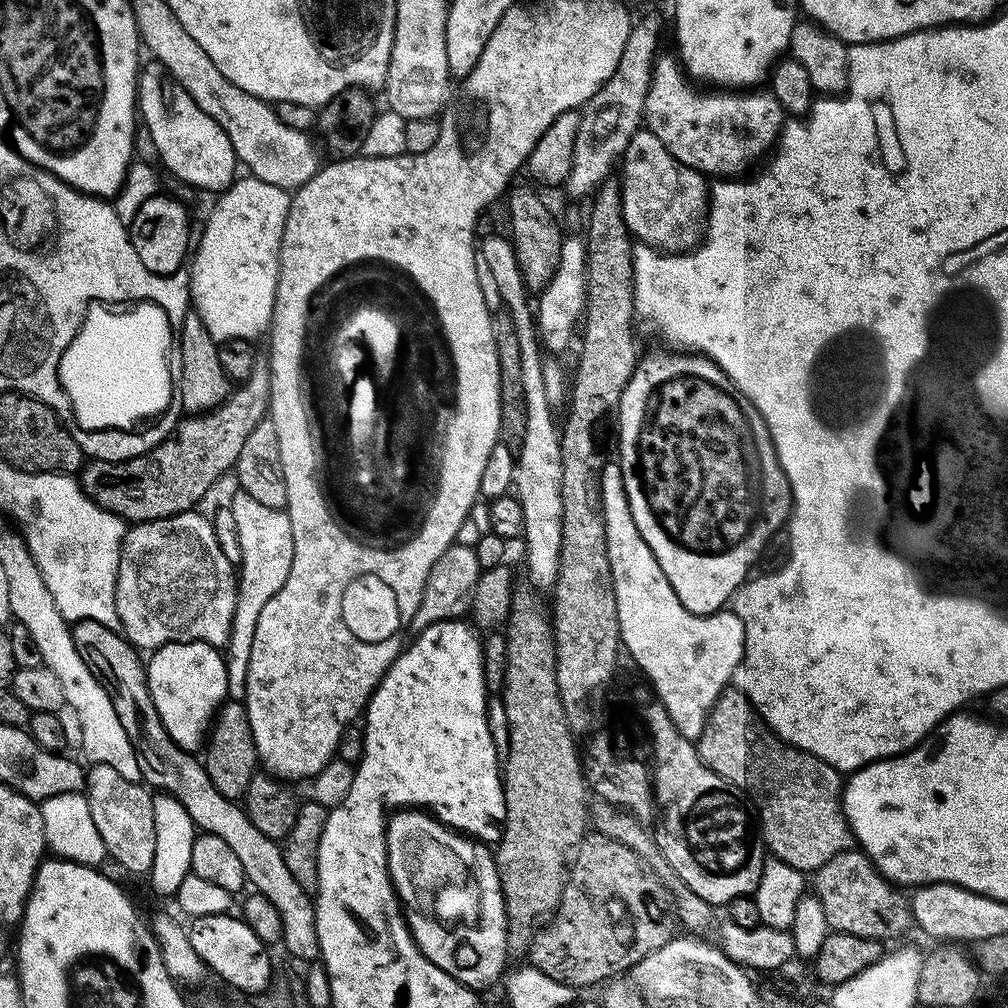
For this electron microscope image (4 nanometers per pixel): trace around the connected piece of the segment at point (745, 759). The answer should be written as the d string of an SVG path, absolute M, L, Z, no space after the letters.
M736 687L725 688L723 694L714 702L708 715L708 724L700 735L698 747L702 762L710 766L714 774L738 786L748 796L749 801L754 802L758 809L760 839L763 840L765 849L786 866L803 874L815 874L819 868L826 866L826 862L830 862L830 858L834 858L834 854L847 852L853 847L854 837L848 829L842 807L845 777L834 766L822 762L822 758L814 758L814 754L794 748L774 735Z

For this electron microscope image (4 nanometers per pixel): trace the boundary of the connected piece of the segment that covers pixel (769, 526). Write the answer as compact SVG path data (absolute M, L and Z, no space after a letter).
M663 350L656 352L639 361L626 386L626 390L620 399L618 409L618 424L620 420L620 457L618 463L622 470L622 478L626 486L626 494L630 502L630 514L634 514L634 523L638 526L638 534L646 538L646 546L658 558L658 566L662 566L662 574L674 586L674 594L690 610L699 616L709 616L712 612L719 612L736 595L737 588L749 579L753 571L752 563L764 552L768 539L776 531L783 529L792 515L792 487L788 485L788 479L776 456L776 447L772 441L772 435L761 416L760 411L753 404L745 402L732 386L728 375L716 365L713 360L703 354L681 354L676 350Z

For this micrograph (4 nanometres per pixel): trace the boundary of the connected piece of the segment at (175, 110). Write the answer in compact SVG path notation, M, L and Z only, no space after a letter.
M152 80L143 85L142 92L148 97L142 100L142 120L152 127L152 140L160 160L180 180L201 188L204 192L220 194L232 186L237 179L238 161L230 138L196 105L185 88L171 86L160 93L160 84Z

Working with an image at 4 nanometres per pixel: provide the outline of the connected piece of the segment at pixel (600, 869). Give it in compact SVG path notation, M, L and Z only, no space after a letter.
M588 834L574 849L574 863L567 873L561 902L550 926L545 926L532 939L526 956L530 964L542 974L571 986L578 984L603 985L619 972L627 973L648 954L664 947L674 937L678 920L674 915L673 899L665 881L640 865L636 852L599 834Z

